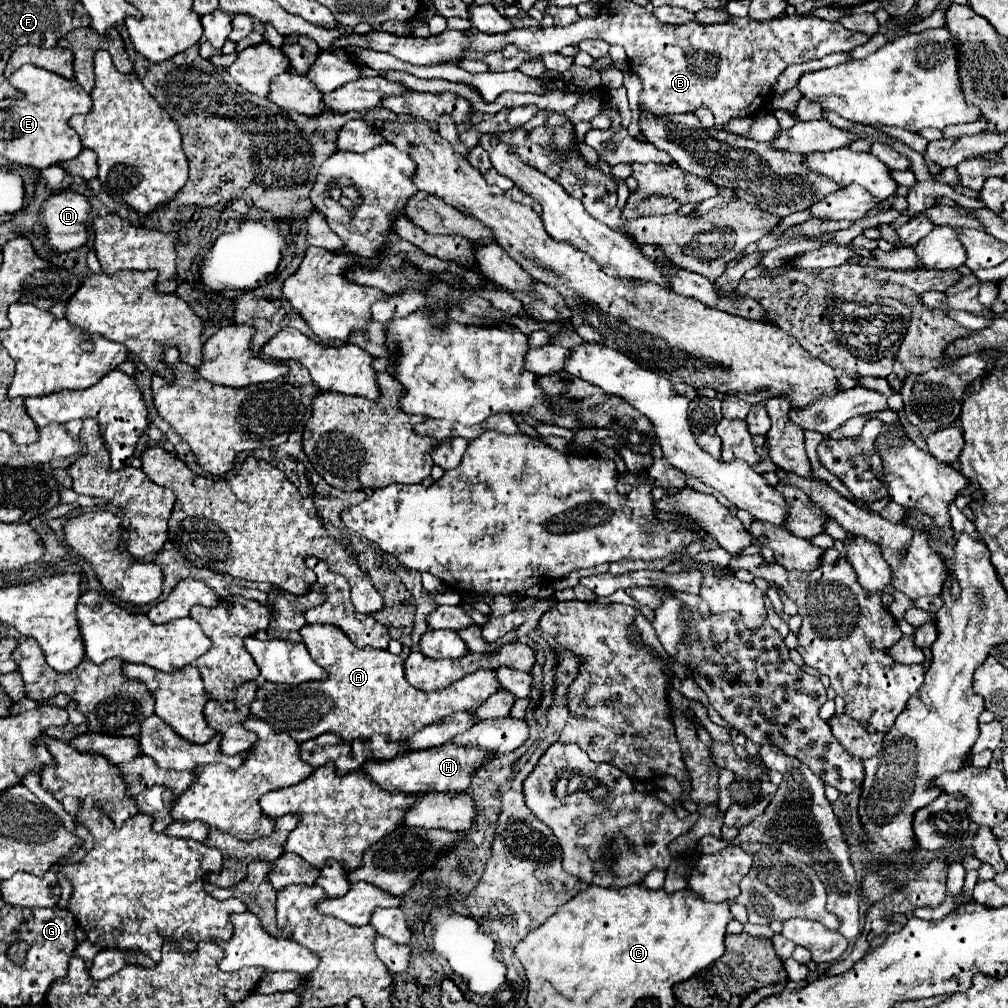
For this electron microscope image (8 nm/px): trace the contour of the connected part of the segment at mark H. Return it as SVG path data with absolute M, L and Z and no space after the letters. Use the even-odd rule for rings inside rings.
M443 744L437 748L415 750L393 760L369 762L363 772L369 774L383 790L389 792L409 792L409 794L425 794L425 792L465 792L471 786L471 776L479 770L493 754L481 752L471 746Z

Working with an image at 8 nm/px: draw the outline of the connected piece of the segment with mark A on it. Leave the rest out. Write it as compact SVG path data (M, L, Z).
M307 624L301 630L301 636L311 658L329 674L329 678L299 686L261 682L257 698L251 704L253 716L273 724L277 732L289 732L299 744L325 732L333 732L343 740L365 742L373 734L401 740L453 712L477 708L477 704L483 704L501 688L495 670L479 670L453 682L449 688L421 692L405 680L401 656L395 656L389 650L357 648L331 624Z

